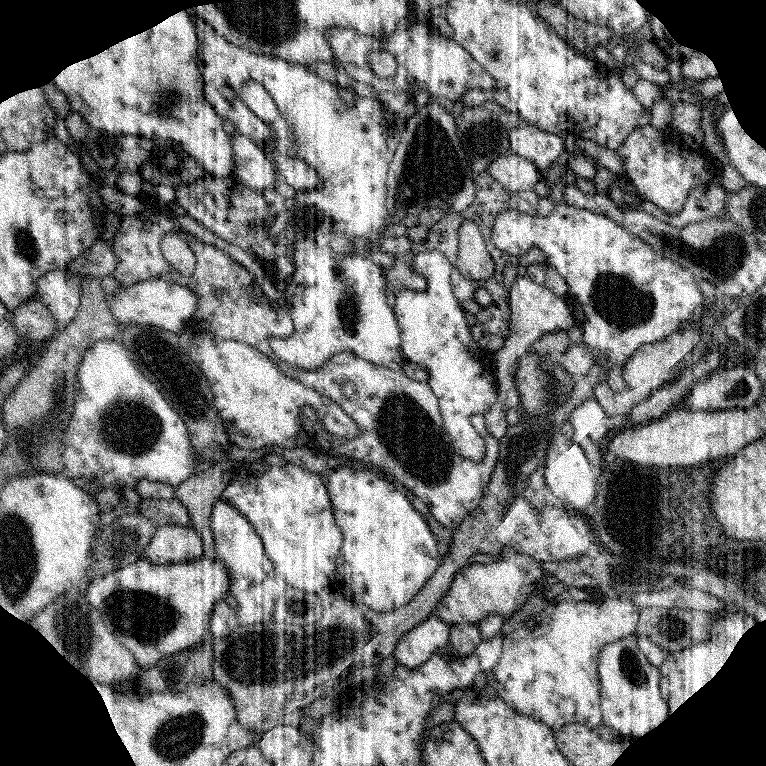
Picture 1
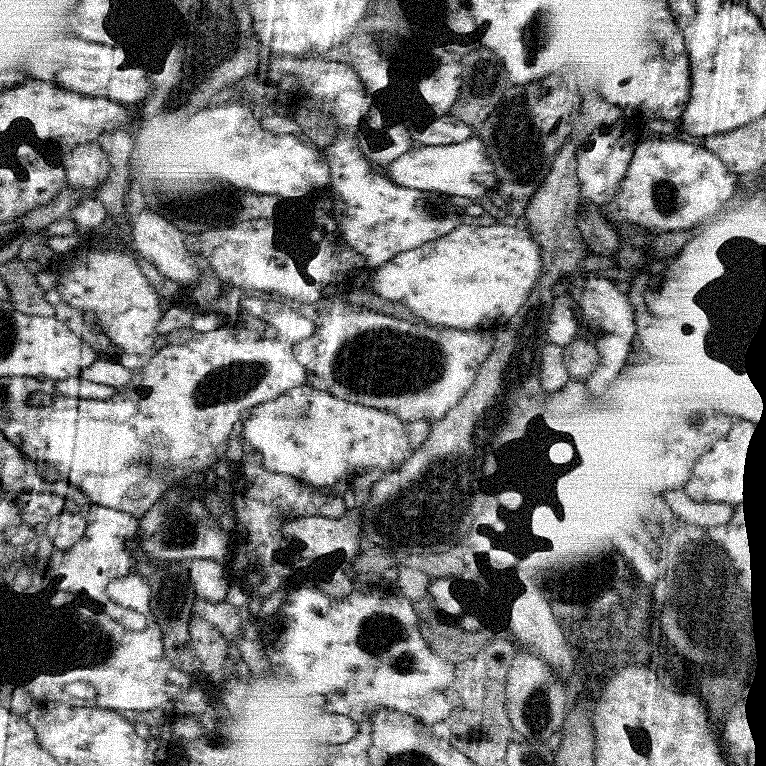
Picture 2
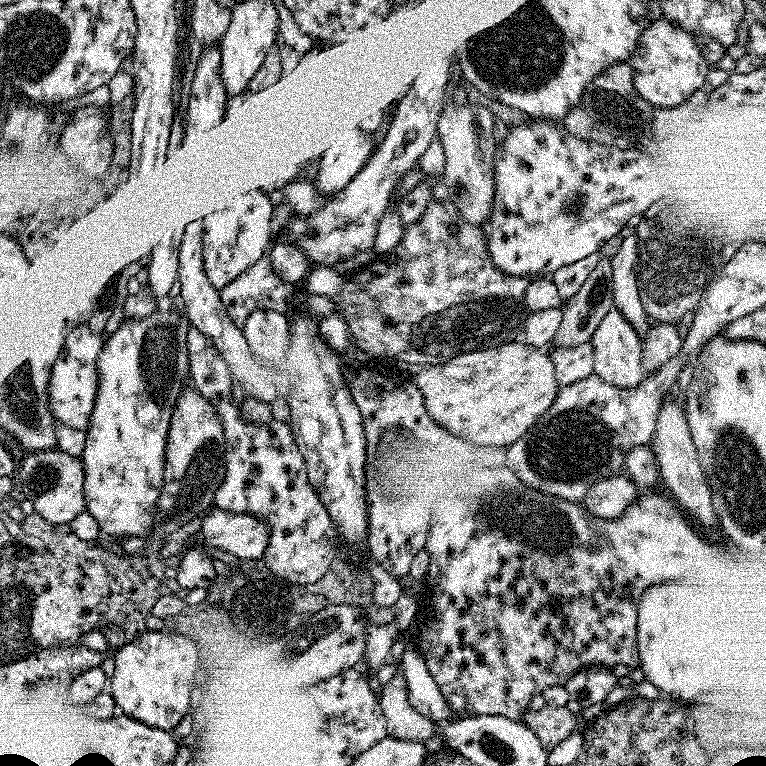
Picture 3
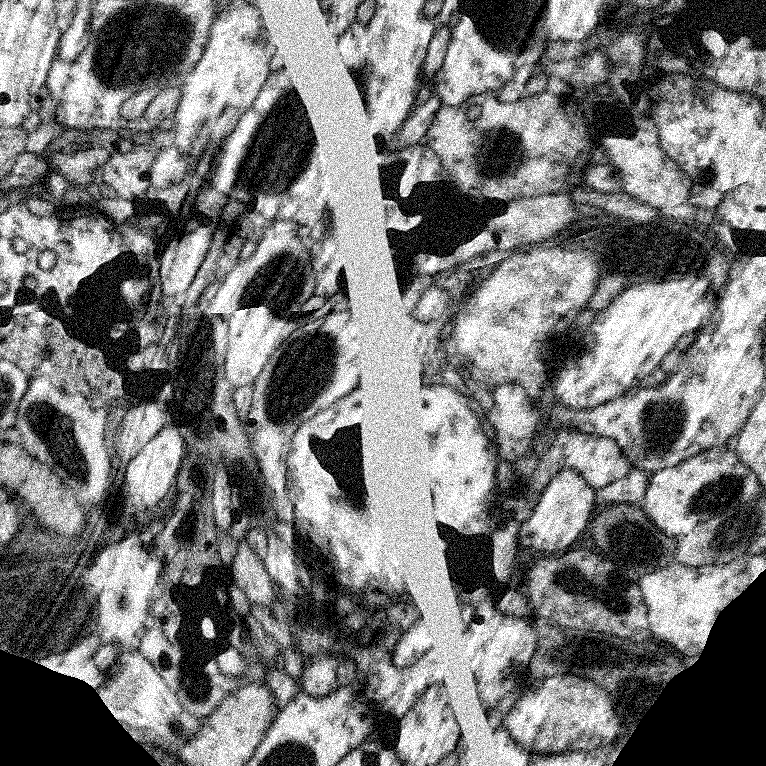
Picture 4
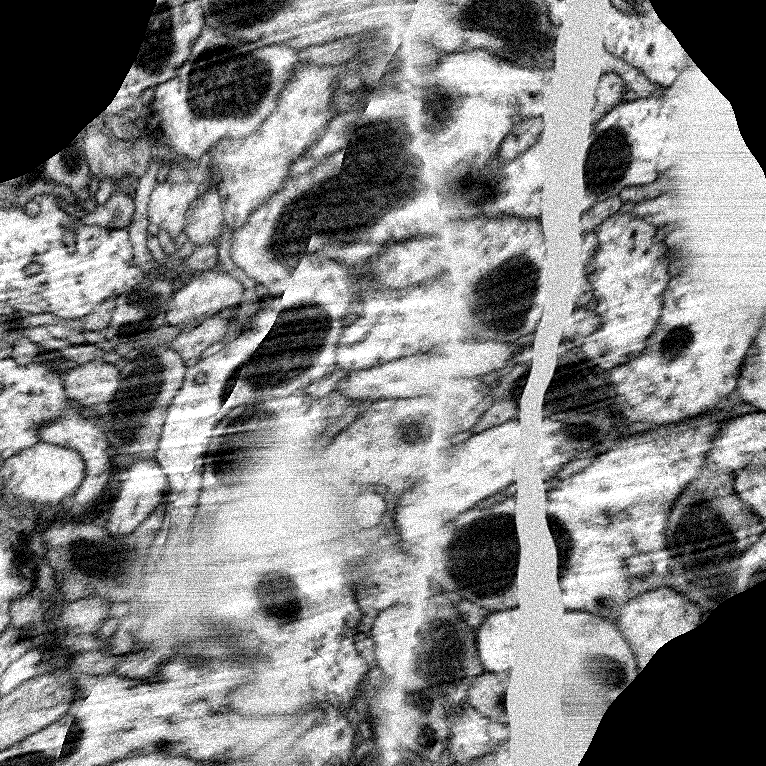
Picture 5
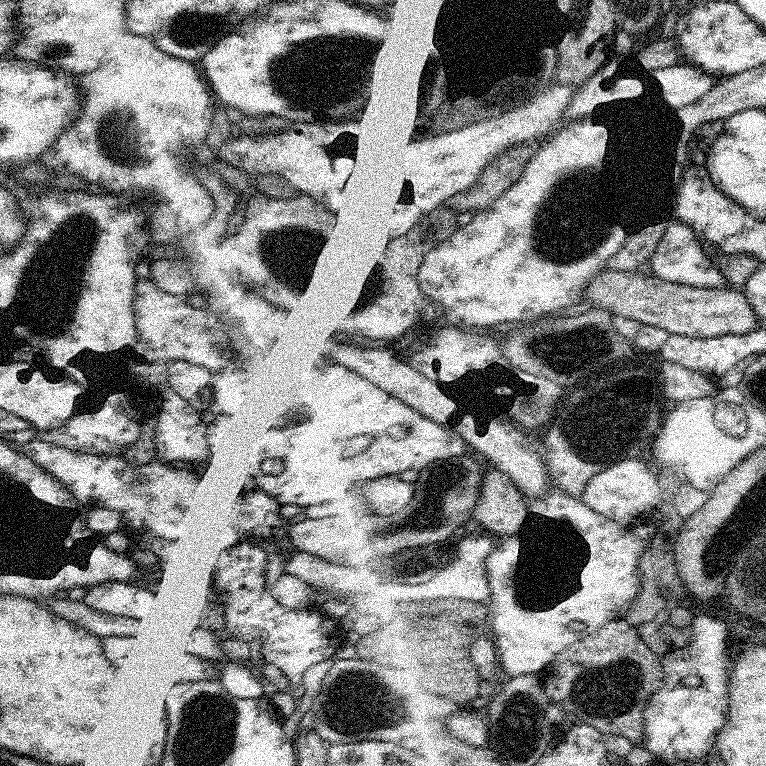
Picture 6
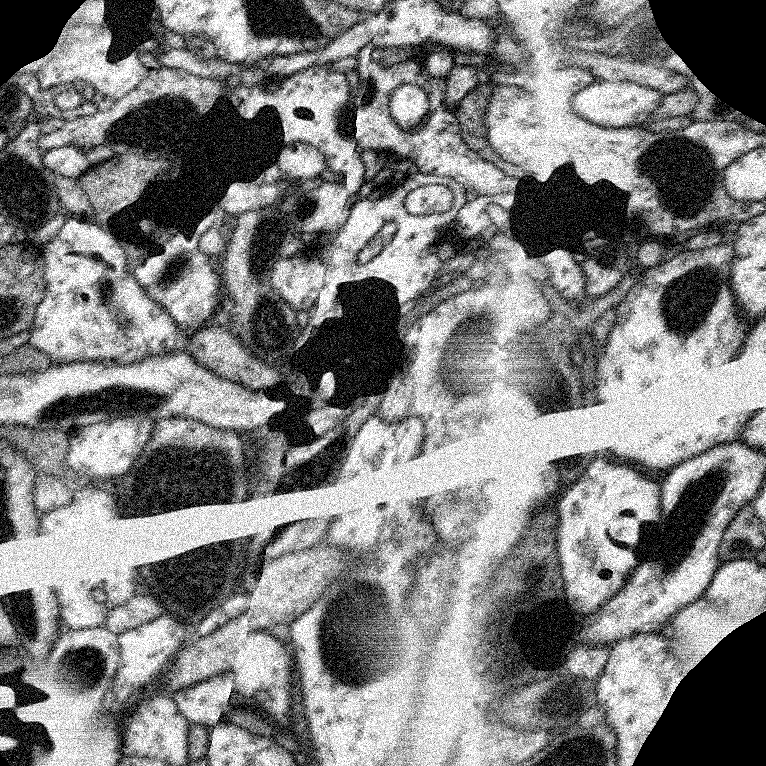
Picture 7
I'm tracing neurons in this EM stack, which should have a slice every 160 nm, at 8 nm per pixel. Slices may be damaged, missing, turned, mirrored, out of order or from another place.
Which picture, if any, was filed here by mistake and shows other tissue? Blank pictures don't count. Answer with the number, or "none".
3

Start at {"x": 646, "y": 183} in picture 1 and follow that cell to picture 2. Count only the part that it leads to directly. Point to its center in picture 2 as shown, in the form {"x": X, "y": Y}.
{"x": 332, "y": 729}

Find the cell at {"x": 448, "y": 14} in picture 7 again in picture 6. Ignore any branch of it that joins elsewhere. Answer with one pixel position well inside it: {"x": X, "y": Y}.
{"x": 122, "y": 598}

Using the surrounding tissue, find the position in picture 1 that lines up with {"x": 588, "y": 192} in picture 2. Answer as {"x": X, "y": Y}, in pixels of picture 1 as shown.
{"x": 324, "y": 722}

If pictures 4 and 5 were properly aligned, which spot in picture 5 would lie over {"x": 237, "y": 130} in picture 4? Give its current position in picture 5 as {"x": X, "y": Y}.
{"x": 271, "y": 203}

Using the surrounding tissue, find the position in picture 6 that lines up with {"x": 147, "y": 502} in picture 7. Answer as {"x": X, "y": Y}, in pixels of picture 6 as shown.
{"x": 632, "y": 425}

